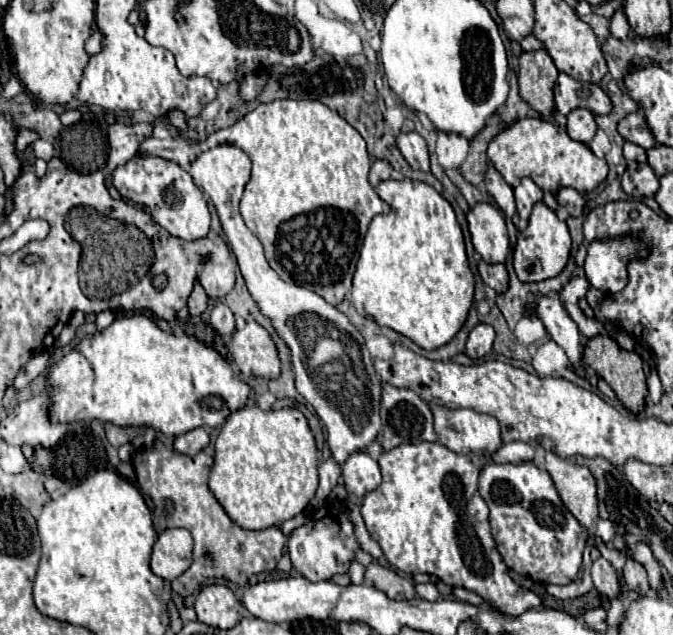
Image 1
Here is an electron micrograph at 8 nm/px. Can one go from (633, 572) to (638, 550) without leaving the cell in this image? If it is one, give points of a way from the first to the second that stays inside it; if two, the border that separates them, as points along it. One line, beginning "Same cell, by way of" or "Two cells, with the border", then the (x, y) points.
Two cells, with the border (629, 555), (645, 567), (652, 592)

